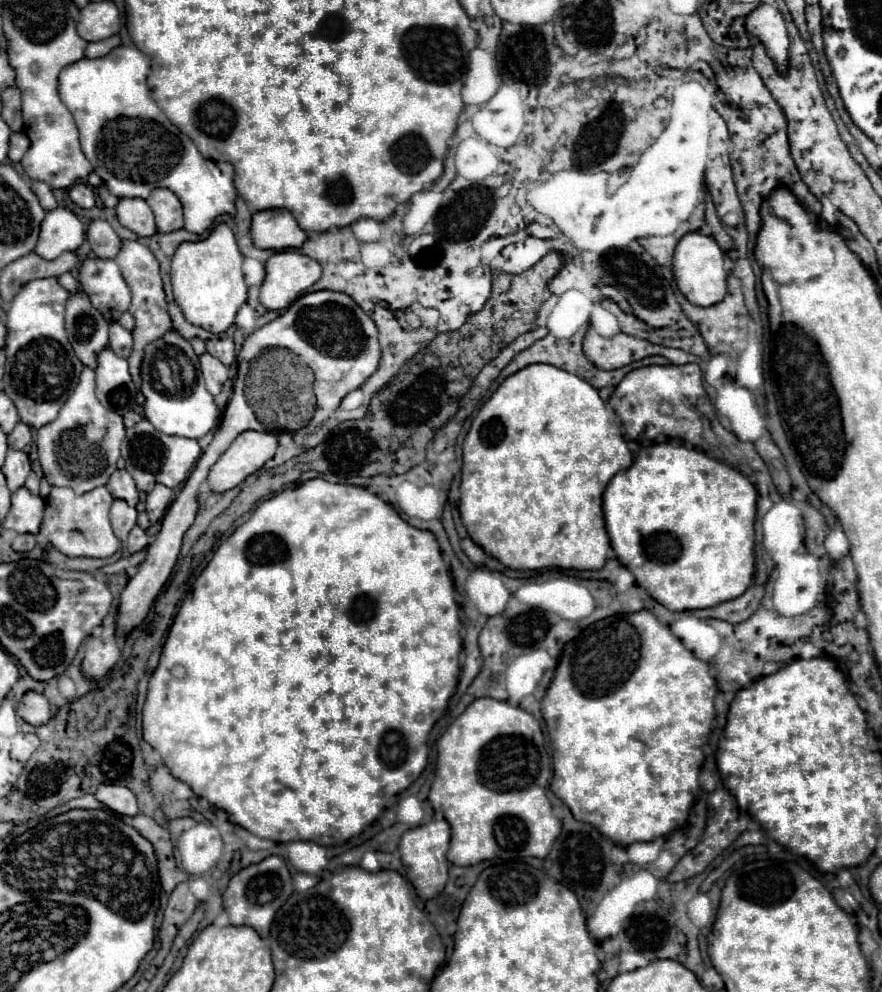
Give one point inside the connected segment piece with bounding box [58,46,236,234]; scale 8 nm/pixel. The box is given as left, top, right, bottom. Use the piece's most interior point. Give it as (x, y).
(109, 98)

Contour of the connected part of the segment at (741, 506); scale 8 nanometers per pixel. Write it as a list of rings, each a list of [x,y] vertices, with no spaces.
[[[650,444],[640,450],[628,470],[608,482],[604,492],[606,530],[616,558],[654,600],[674,612],[710,608],[742,596],[752,584],[756,498],[754,484],[732,466],[686,446]]]

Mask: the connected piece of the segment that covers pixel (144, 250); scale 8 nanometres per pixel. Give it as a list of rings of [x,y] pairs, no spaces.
[[[124,240],[122,248],[118,252],[118,256],[114,258],[116,264],[120,266],[120,272],[132,292],[132,304],[130,304],[130,312],[136,320],[136,328],[132,332],[134,336],[134,350],[128,358],[130,362],[130,372],[132,378],[136,382],[136,386],[140,388],[140,362],[142,362],[142,354],[144,354],[144,346],[150,344],[152,340],[164,336],[164,332],[168,332],[172,328],[170,316],[166,312],[166,294],[162,290],[162,278],[160,278],[160,266],[158,260],[154,258],[154,254],[150,252],[148,246],[136,242],[136,240]]]

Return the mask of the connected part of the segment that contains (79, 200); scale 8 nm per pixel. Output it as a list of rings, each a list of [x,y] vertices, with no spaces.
[[[74,184],[70,190],[68,190],[70,198],[74,204],[78,204],[80,208],[94,208],[96,204],[96,198],[94,198],[94,190],[92,186],[88,184]]]

